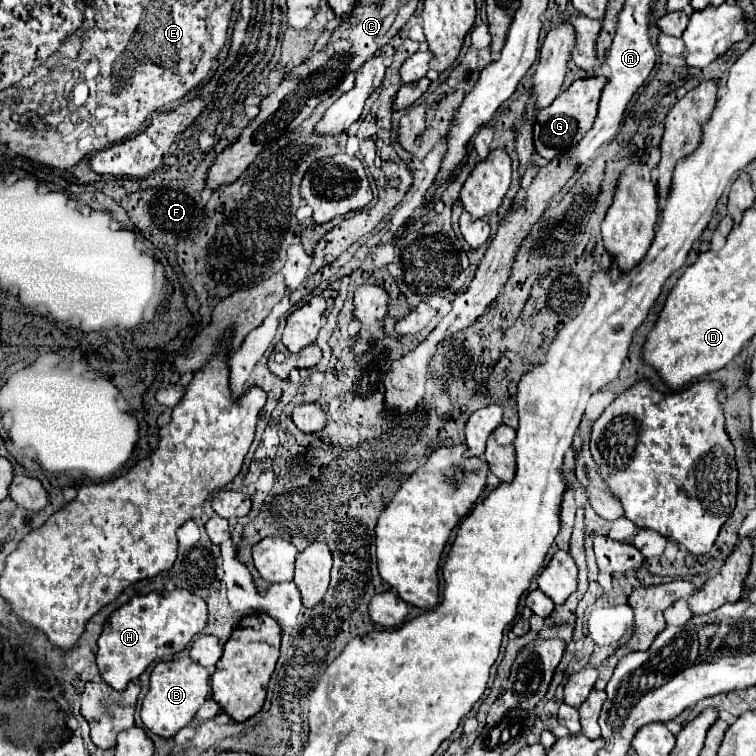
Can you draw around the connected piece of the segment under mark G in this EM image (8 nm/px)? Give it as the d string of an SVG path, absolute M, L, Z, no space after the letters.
M590 76L590 78L576 80L576 82L572 82L572 86L566 92L562 92L552 102L552 106L538 112L536 126L534 126L534 146L542 158L546 158L546 160L556 158L564 150L568 150L576 142L580 142L580 138L584 138L584 134L588 130L592 130L596 114L598 114L600 94L606 84L608 84L606 76Z

